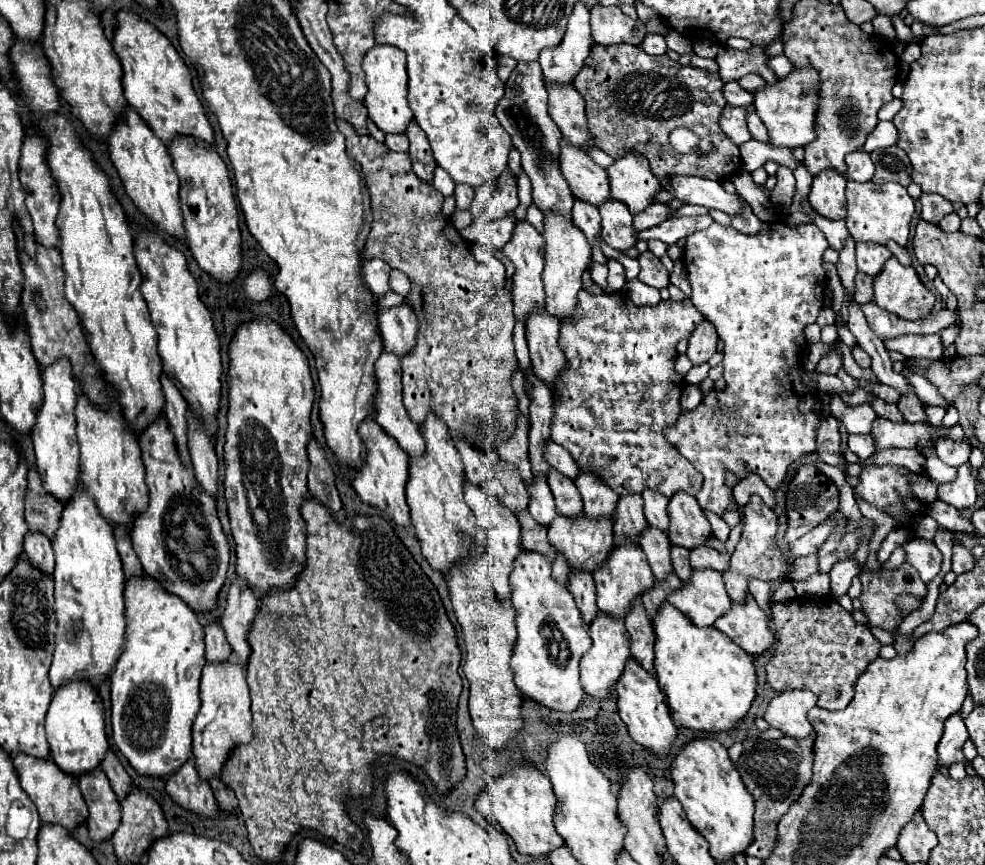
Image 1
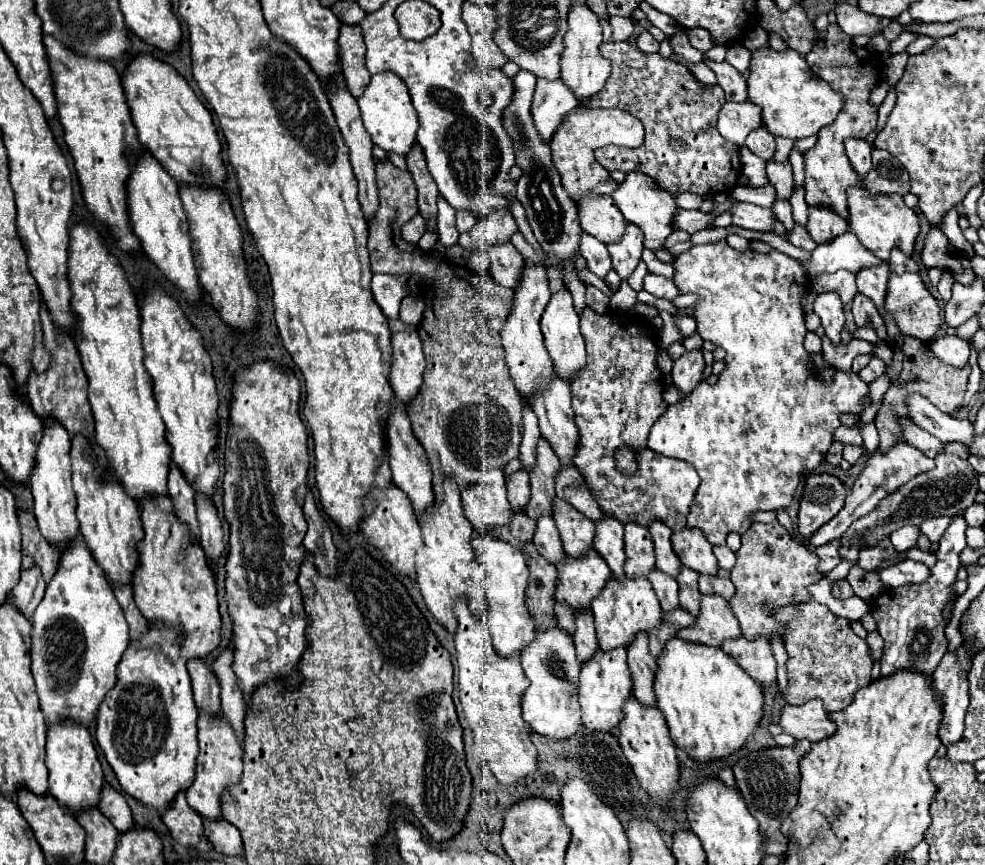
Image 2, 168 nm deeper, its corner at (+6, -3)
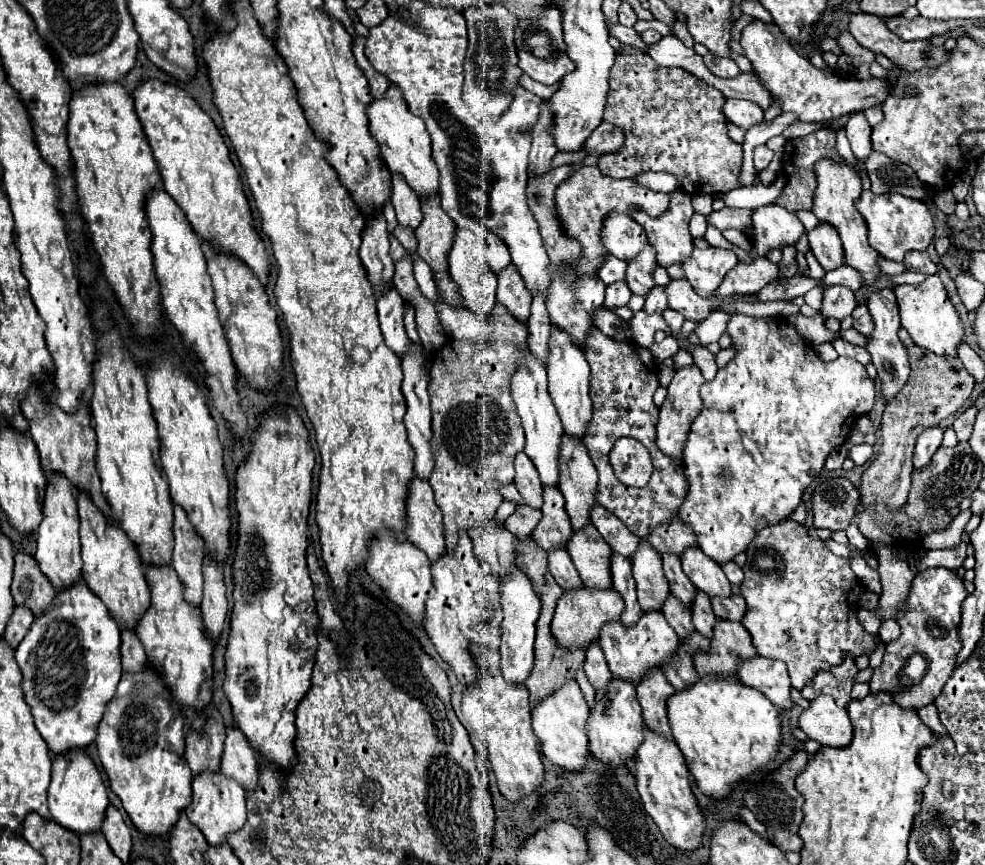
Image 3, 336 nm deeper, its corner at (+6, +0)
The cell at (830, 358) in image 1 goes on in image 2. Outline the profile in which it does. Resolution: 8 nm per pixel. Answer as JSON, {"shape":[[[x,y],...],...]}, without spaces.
{"shape":[[[837,292],[819,294],[815,300],[813,312],[821,318],[825,334],[831,338],[833,344],[837,344],[841,340],[839,334],[841,334],[843,324],[845,324],[845,308],[843,308],[839,294]]]}

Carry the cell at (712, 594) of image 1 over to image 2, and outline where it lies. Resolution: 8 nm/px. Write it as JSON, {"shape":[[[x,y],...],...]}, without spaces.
{"shape":[[[703,596],[701,612],[695,620],[697,620],[695,628],[679,630],[681,640],[721,648],[725,640],[741,638],[737,618],[733,616],[729,604],[725,600],[719,600],[719,596]]]}

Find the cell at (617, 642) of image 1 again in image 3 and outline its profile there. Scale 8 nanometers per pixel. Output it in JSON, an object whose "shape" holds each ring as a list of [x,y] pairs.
{"shape":[[[613,677],[607,683],[605,693],[601,697],[595,697],[595,705],[591,707],[585,725],[587,725],[589,749],[597,759],[601,759],[603,763],[629,765],[629,759],[635,755],[635,749],[643,741],[643,717],[635,697],[635,685],[631,681]]]}

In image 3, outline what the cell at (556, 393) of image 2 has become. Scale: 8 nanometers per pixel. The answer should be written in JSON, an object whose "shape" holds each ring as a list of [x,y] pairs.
{"shape":[[[563,433],[563,441],[559,445],[559,489],[565,497],[565,509],[571,517],[571,525],[577,531],[589,523],[589,507],[595,503],[597,471],[593,467],[593,461],[591,461],[585,445],[569,433]]]}

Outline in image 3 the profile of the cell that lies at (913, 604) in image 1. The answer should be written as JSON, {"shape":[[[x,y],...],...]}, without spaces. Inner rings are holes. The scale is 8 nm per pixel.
{"shape":[[[935,567],[917,573],[917,577],[911,583],[903,609],[897,609],[895,621],[901,627],[901,635],[885,645],[883,661],[873,671],[873,677],[869,681],[873,693],[893,691],[895,701],[901,707],[915,707],[915,709],[921,709],[935,701],[935,697],[941,693],[943,685],[949,681],[955,669],[955,655],[959,653],[961,647],[957,629],[961,621],[961,603],[965,597],[967,597],[967,589],[963,585],[963,579],[957,575],[957,571],[947,567]],[[915,653],[927,659],[927,671],[921,681],[903,685],[903,669],[909,657]]]}

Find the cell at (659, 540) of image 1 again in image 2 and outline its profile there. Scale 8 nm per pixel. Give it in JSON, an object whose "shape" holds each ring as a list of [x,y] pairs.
{"shape":[[[653,570],[649,574],[649,582],[659,598],[659,604],[663,608],[663,612],[673,612],[675,608],[679,608],[679,598],[677,598],[677,592],[679,592],[679,586],[675,582],[675,578],[667,576],[665,572],[659,572],[659,570]]]}

